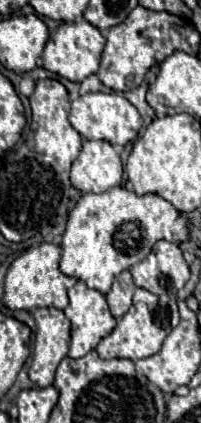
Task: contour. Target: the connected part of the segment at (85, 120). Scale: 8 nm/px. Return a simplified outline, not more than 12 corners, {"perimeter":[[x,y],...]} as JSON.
{"perimeter":[[118,92],[72,100],[70,124],[88,140],[128,144],[142,118]]}

